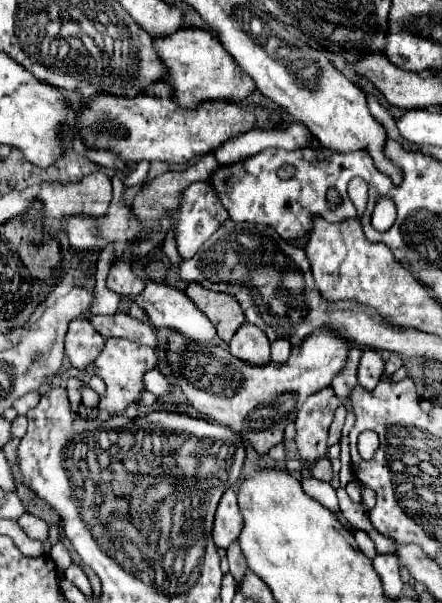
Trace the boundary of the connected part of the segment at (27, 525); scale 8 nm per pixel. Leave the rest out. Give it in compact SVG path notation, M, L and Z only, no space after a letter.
M25 513L19 518L20 527L31 537L31 539L39 539L39 541L43 541L43 545L45 545L45 553L49 553L49 549L51 549L51 545L47 543L47 523L45 521L41 521L39 517L35 517L35 515L29 515L29 513Z

